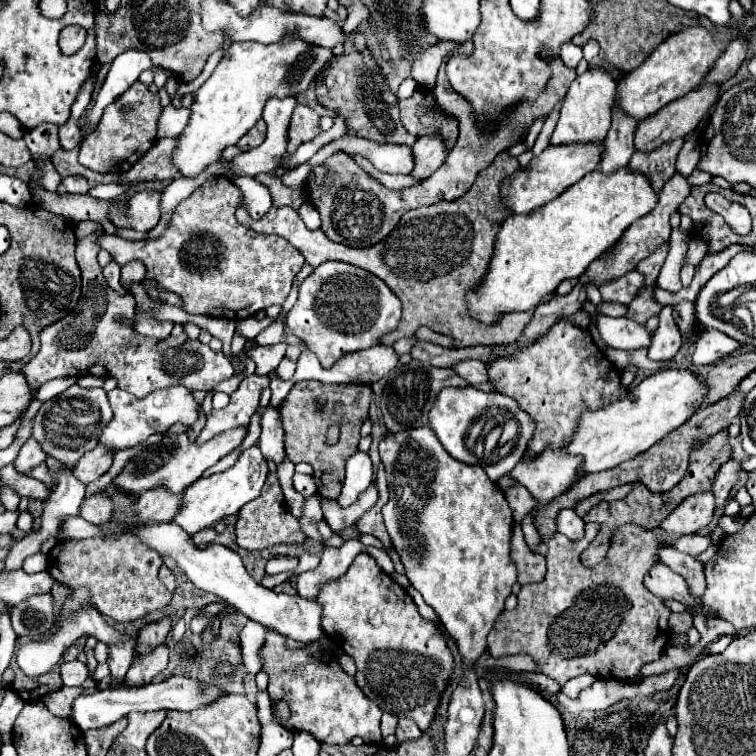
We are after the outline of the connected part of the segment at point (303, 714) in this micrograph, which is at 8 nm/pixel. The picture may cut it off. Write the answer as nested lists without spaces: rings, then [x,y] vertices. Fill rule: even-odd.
[[[267,630],[267,640],[265,640],[265,646],[261,648],[261,656],[263,656],[263,670],[269,674],[267,690],[269,690],[271,700],[283,700],[289,704],[289,710],[291,710],[291,716],[287,722],[283,722],[281,718],[275,718],[275,722],[279,722],[283,728],[287,728],[291,732],[309,732],[317,742],[323,742],[323,744],[349,744],[355,736],[361,736],[365,740],[365,744],[381,742],[379,706],[375,706],[375,702],[371,702],[359,690],[359,686],[355,686],[353,676],[347,676],[341,670],[337,658],[331,652],[322,652],[319,648],[317,649],[315,643],[307,648],[301,648],[301,650],[289,650],[289,648],[285,648],[283,636],[275,634],[273,630]]]

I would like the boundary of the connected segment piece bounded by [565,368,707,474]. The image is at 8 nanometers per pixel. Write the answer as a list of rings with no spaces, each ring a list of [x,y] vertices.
[[[659,370],[645,378],[635,390],[631,390],[627,398],[611,402],[593,412],[583,412],[577,420],[571,442],[565,446],[565,452],[583,458],[579,474],[611,470],[621,462],[627,462],[637,454],[645,452],[655,442],[665,438],[665,434],[687,422],[705,392],[707,386],[701,382],[699,376],[689,370]]]

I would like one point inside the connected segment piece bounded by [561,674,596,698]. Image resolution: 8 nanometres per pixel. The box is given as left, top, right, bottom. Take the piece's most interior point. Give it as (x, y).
(575, 685)

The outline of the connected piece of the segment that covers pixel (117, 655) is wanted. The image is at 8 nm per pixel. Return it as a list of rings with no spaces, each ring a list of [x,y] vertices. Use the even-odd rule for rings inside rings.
[[[131,636],[131,642],[127,642],[127,646],[115,646],[109,650],[109,660],[107,660],[111,670],[109,688],[119,688],[119,682],[125,678],[133,658],[135,658],[135,636]]]

